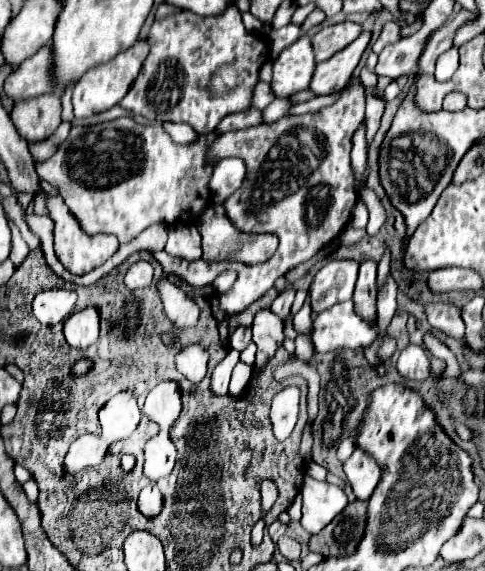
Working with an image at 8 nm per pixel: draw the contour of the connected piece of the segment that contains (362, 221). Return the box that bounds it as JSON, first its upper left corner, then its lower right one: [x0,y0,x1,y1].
[351,194,368,228]

